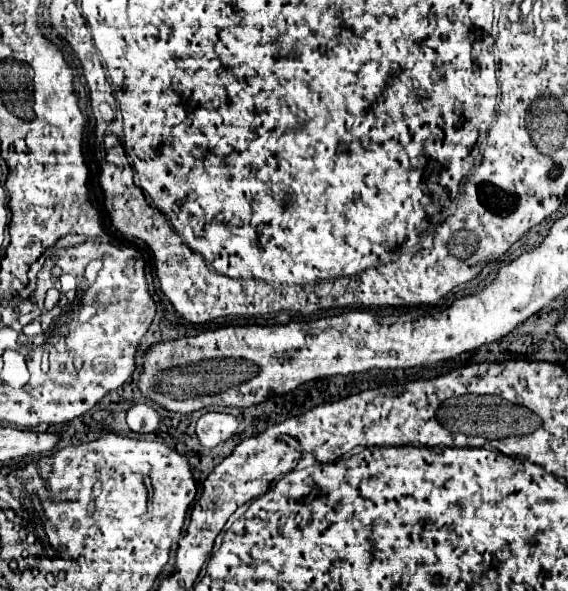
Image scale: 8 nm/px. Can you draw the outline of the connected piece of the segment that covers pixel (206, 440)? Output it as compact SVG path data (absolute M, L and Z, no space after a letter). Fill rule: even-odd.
M207 411L197 421L197 437L203 447L217 447L219 443L231 439L237 433L241 419L231 413L221 411Z

